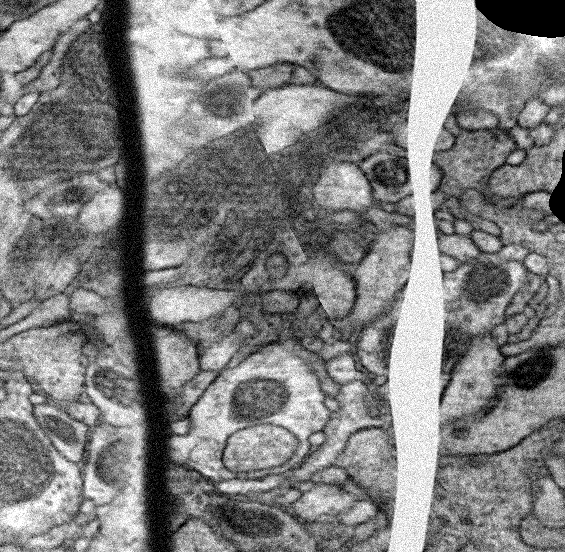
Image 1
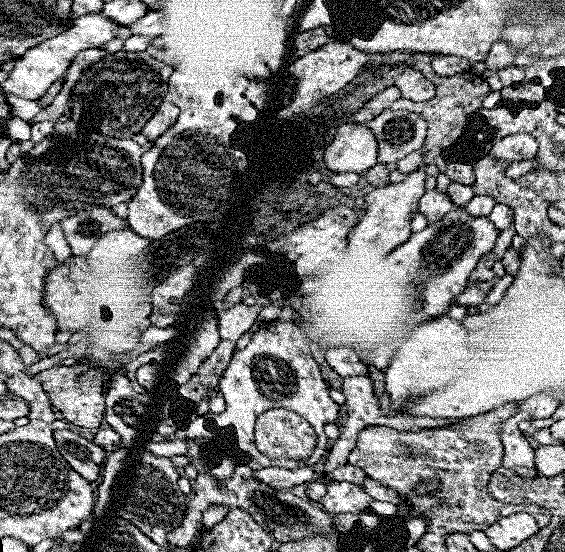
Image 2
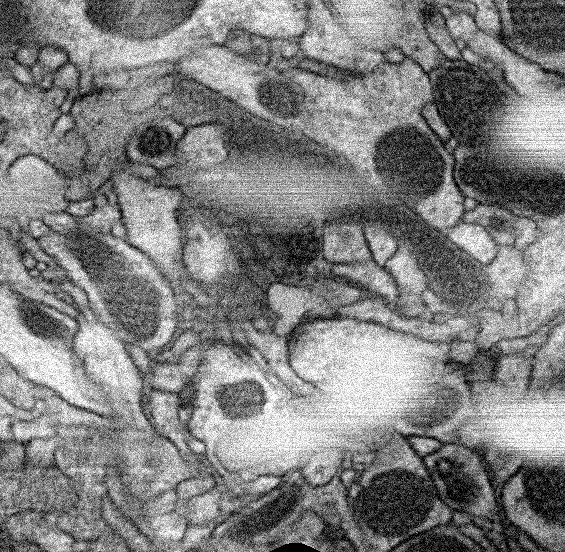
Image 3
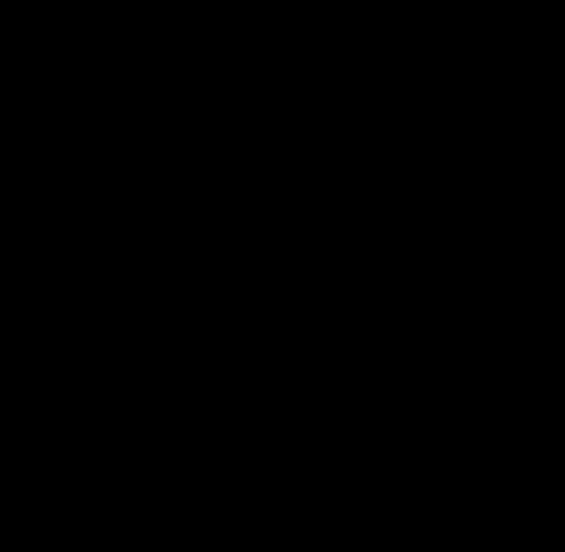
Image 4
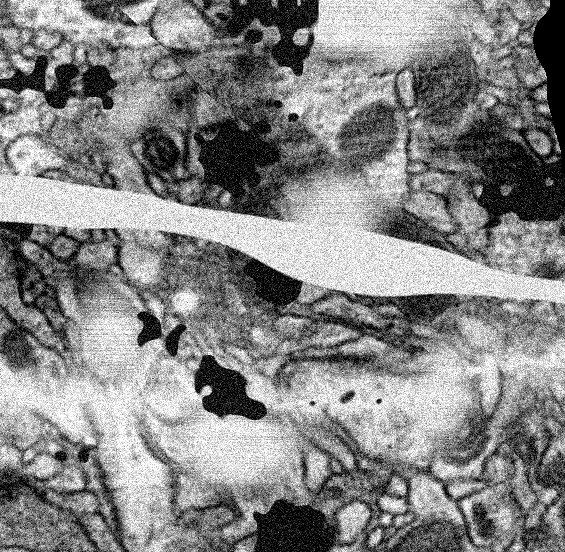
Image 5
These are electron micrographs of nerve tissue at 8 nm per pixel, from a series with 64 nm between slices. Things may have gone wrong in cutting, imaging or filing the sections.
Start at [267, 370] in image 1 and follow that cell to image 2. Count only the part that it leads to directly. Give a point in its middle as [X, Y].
[279, 369]

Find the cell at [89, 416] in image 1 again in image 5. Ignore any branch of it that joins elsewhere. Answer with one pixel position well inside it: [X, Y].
[497, 469]

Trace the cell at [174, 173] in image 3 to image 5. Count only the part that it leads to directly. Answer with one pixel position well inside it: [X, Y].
[197, 190]

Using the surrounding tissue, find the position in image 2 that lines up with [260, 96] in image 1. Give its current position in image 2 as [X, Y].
[299, 57]

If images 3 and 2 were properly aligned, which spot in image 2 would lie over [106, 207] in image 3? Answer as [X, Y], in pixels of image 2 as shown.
[434, 197]

